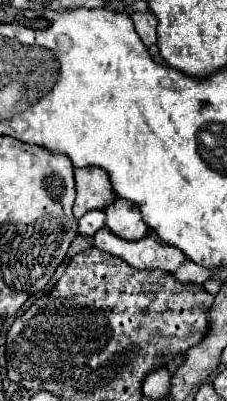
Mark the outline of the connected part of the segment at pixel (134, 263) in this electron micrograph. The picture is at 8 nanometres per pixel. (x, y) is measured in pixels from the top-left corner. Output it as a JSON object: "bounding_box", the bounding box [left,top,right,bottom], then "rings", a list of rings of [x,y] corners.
{"bounding_box":[93,228,187,272],"rings":[[[101,228],[93,240],[99,250],[125,260],[131,268],[137,268],[137,270],[159,268],[165,272],[175,272],[187,260],[183,252],[179,252],[179,248],[155,242],[153,236],[129,242],[111,234],[107,228]]]}

